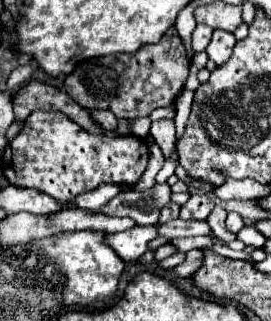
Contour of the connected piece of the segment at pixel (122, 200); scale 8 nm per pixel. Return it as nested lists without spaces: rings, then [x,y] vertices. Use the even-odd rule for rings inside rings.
[[[166,183],[154,185],[146,191],[122,191],[98,209],[98,213],[110,217],[130,217],[136,225],[154,225],[158,223],[158,215],[166,205],[166,199],[170,199],[170,187]]]

